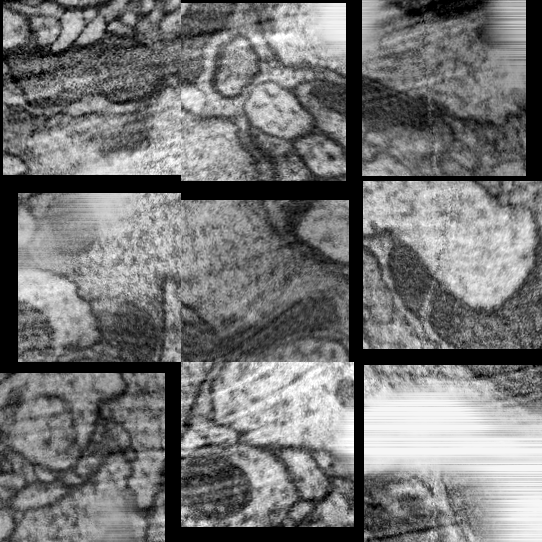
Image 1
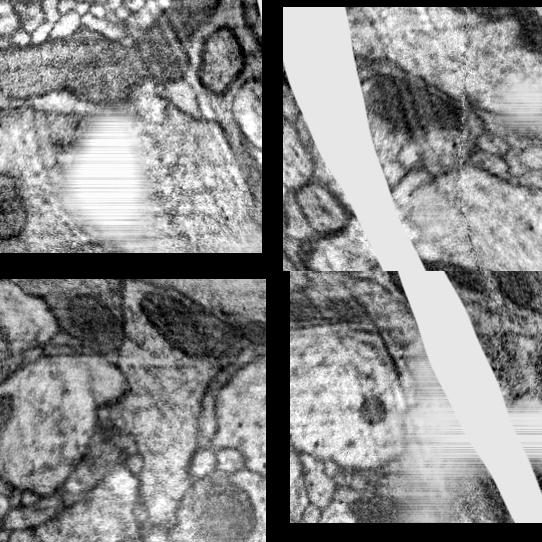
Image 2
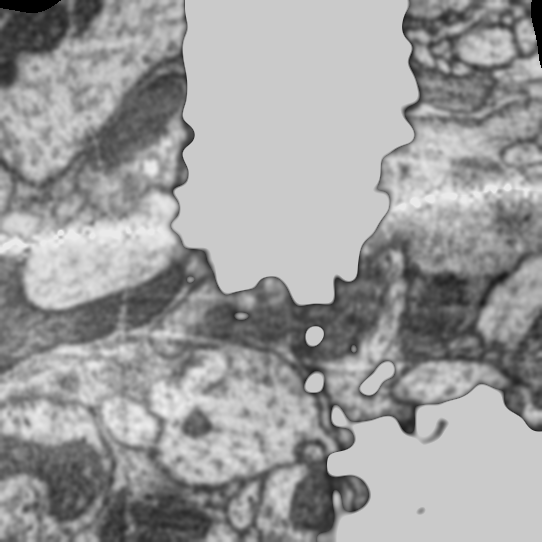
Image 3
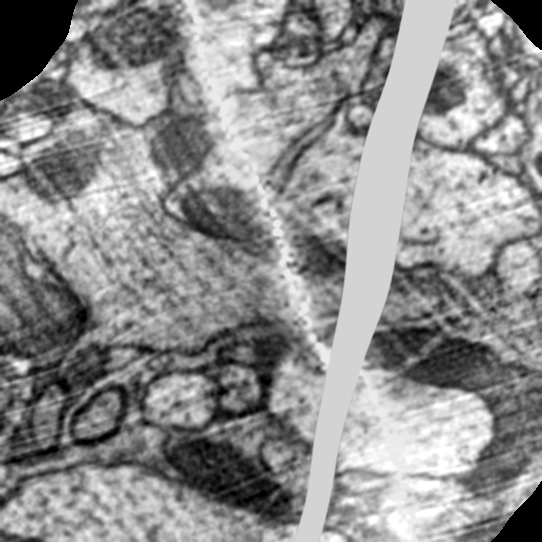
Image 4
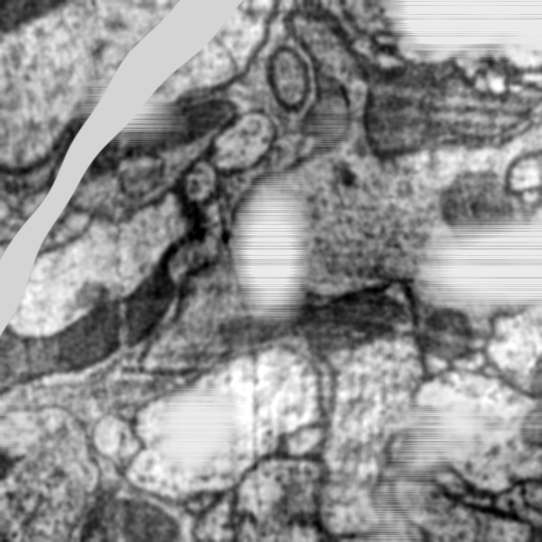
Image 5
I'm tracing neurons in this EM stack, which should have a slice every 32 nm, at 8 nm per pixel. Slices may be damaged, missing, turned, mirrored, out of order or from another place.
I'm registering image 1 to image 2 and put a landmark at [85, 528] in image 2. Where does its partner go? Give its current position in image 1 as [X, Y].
[92, 511]

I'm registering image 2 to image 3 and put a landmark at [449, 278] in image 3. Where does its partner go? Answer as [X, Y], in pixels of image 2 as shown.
[87, 298]

